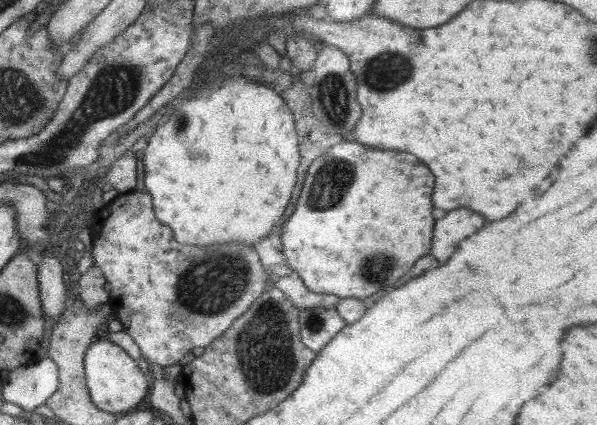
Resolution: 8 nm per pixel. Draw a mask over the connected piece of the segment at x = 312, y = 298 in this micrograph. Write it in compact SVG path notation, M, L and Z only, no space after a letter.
M274 276L271 286L276 286L292 301L299 310L324 307L324 309L336 308L339 298L336 295L313 293L307 288L300 278L294 279L288 276Z

